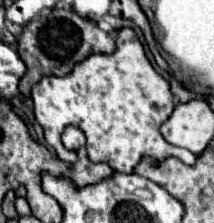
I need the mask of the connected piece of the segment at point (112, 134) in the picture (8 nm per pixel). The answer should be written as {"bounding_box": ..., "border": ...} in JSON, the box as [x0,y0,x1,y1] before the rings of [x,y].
{"bounding_box":[32,28,196,174],"border":[[[120,28],[118,30],[116,52],[112,52],[112,54],[90,54],[86,60],[78,62],[74,66],[74,70],[70,74],[66,74],[64,78],[44,76],[32,88],[32,100],[34,100],[36,120],[44,128],[44,138],[56,150],[56,154],[62,160],[66,160],[66,148],[60,142],[60,134],[68,124],[82,128],[82,132],[86,134],[86,140],[88,140],[86,150],[88,150],[90,162],[108,162],[118,172],[130,174],[142,156],[152,156],[158,160],[168,158],[168,156],[176,156],[186,164],[194,164],[194,160],[196,160],[196,156],[192,152],[168,144],[160,134],[162,122],[166,122],[166,118],[174,110],[174,94],[170,90],[170,84],[148,62],[144,48],[142,48],[142,42],[138,40],[138,36],[132,28]]]}

